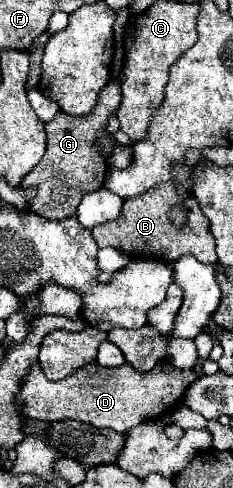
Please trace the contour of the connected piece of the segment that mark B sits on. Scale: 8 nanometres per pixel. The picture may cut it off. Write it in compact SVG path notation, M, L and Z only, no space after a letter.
M165 182L161 186L155 186L153 190L147 190L145 194L125 198L123 200L123 210L121 216L115 218L113 222L103 222L101 226L95 226L91 232L99 244L99 248L113 246L129 256L141 256L141 258L161 258L161 260L177 260L183 254L193 254L197 260L203 264L215 264L217 254L215 254L215 238L209 228L209 218L199 208L199 202L191 198L191 216L189 222L183 228L175 228L169 222L169 208L179 202L179 194L175 192L175 184Z

